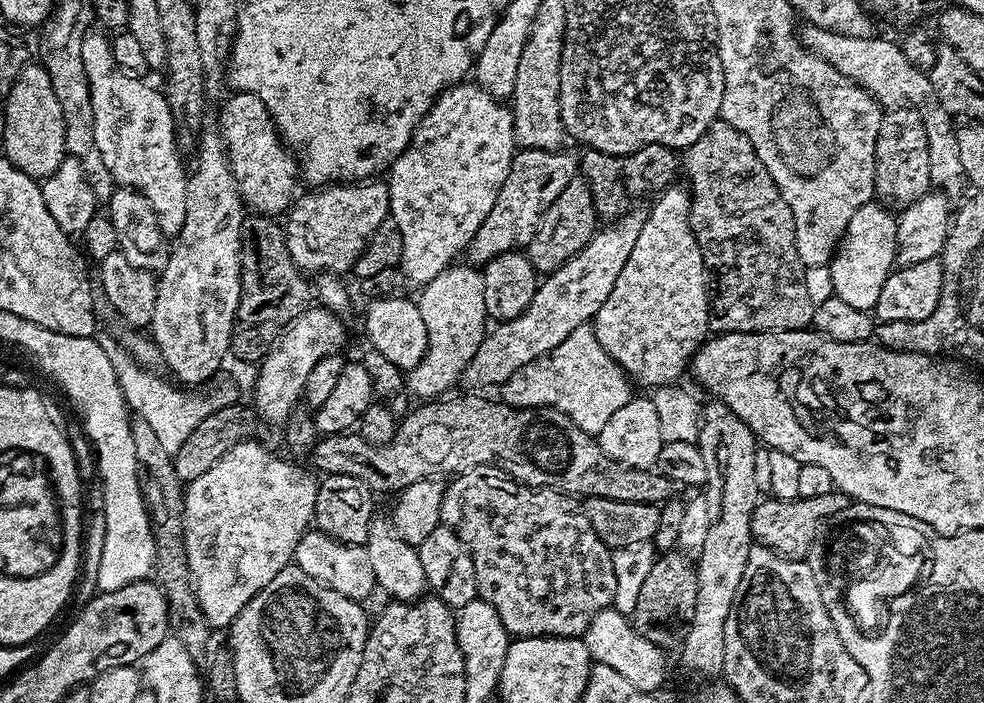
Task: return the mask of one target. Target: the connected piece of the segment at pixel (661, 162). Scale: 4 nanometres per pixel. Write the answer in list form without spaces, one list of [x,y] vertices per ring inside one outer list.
[[[648,144],[632,152],[629,156],[611,156],[605,152],[585,151],[578,160],[579,175],[590,186],[590,194],[594,198],[596,215],[601,221],[611,222],[618,216],[623,216],[633,207],[635,196],[643,192],[659,194],[673,183],[678,176],[678,156],[673,149],[661,144]]]

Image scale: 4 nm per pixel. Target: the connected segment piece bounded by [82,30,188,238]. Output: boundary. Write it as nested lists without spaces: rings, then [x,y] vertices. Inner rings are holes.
[[[92,30],[85,35],[82,42],[82,64],[86,66],[88,85],[90,86],[90,106],[94,114],[94,144],[98,146],[98,154],[102,154],[102,162],[106,162],[106,170],[110,170],[113,181],[117,185],[140,192],[154,206],[154,214],[158,214],[158,226],[165,237],[175,238],[182,230],[182,222],[186,216],[186,164],[180,161],[182,155],[176,139],[176,119],[168,105],[168,97],[159,87],[151,88],[147,79],[126,74],[114,62],[112,41],[103,31]]]

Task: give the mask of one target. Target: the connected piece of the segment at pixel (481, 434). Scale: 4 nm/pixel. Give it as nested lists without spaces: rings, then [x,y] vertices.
[[[484,394],[456,396],[453,400],[440,398],[435,402],[424,402],[408,417],[396,425],[394,438],[388,444],[371,444],[355,431],[349,430],[317,439],[316,447],[311,449],[312,460],[321,468],[324,476],[350,474],[358,482],[366,482],[373,493],[393,492],[399,494],[404,489],[414,486],[414,482],[433,478],[452,478],[471,468],[499,468],[505,477],[530,488],[554,488],[565,494],[601,496],[611,500],[629,500],[643,504],[661,505],[673,499],[673,481],[663,476],[659,470],[646,468],[628,468],[603,452],[600,441],[595,435],[584,433],[571,421],[570,417],[556,408],[512,408],[499,399],[487,400]]]

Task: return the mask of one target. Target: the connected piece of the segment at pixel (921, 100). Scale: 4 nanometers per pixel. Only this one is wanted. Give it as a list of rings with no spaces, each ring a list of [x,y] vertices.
[[[815,26],[806,28],[805,32],[804,29],[802,32],[803,39],[811,45],[816,55],[830,62],[830,66],[834,66],[843,76],[866,89],[885,109],[911,106],[919,110],[928,135],[932,184],[947,193],[949,197],[955,198],[960,192],[960,187],[965,187],[966,184],[962,161],[958,158],[957,125],[953,117],[949,116],[946,109],[938,102],[934,94],[934,86],[930,86],[928,81],[927,72],[918,70],[918,66],[910,66],[906,54],[902,54],[895,39],[883,40],[879,34],[854,38],[825,28]]]

